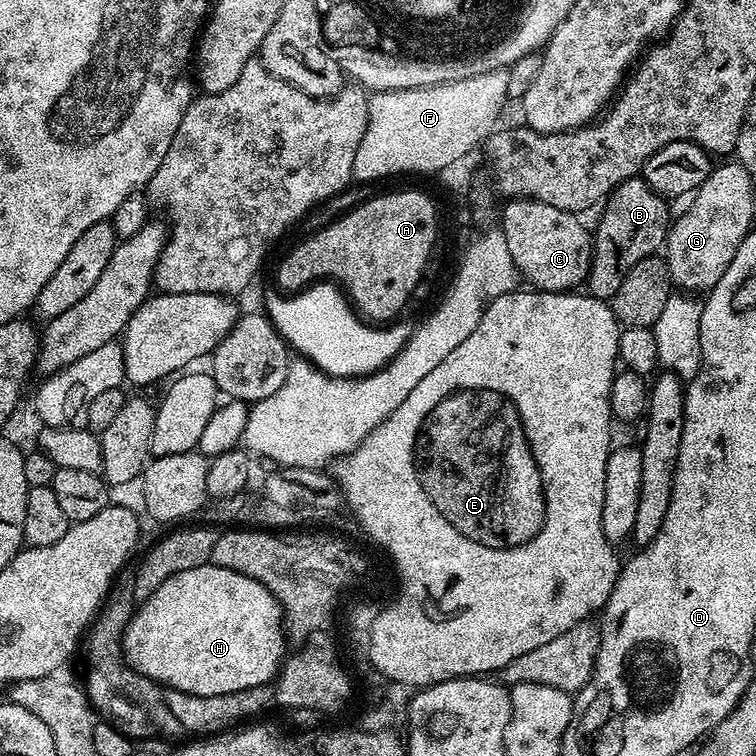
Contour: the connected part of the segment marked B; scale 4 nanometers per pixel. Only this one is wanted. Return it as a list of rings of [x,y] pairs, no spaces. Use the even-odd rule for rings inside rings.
[[[631,176],[629,180],[622,182],[607,196],[603,208],[604,213],[601,214],[596,228],[594,224],[592,265],[588,271],[586,292],[596,300],[611,302],[614,294],[618,294],[618,286],[622,286],[622,278],[626,278],[626,274],[630,274],[630,270],[634,270],[634,266],[638,266],[638,262],[642,262],[642,258],[655,256],[665,247],[670,227],[670,215],[668,216],[670,204],[658,194],[654,194],[654,190],[650,190],[650,186],[643,178]]]

